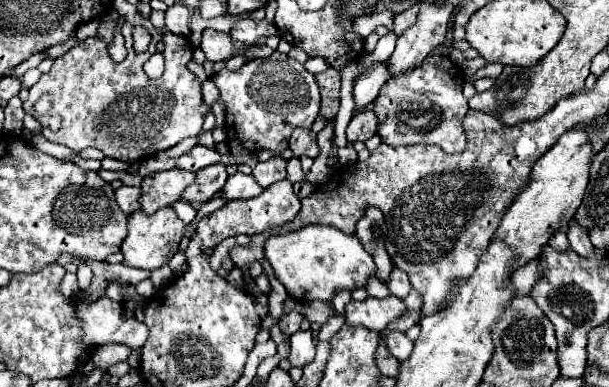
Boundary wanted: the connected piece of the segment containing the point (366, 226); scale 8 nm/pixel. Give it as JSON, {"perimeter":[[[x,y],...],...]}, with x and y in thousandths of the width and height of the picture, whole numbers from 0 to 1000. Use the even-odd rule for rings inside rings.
{"perimeter":[[[616,532],[599,537],[596,558],[583,579],[583,605],[603,641],[603,651],[612,661],[619,687],[619,718],[632,729],[632,713],[639,713],[639,693],[645,693],[645,677],[639,672],[639,656],[632,646],[635,574],[629,548]]]}

